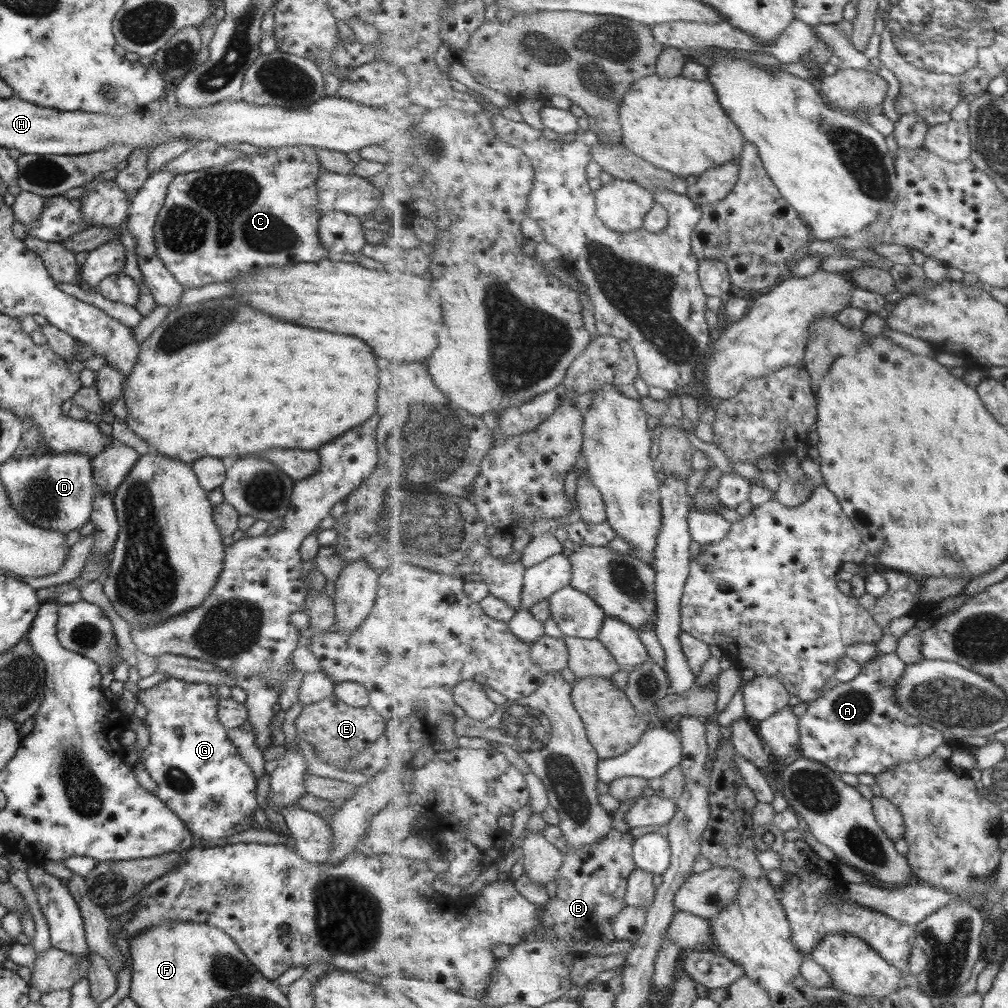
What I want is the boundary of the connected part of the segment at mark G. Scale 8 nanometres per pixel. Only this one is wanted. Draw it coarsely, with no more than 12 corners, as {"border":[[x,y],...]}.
{"border":[[163,678],[142,766],[193,844],[251,827],[256,778],[222,692]]}

